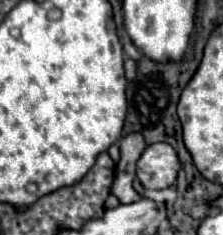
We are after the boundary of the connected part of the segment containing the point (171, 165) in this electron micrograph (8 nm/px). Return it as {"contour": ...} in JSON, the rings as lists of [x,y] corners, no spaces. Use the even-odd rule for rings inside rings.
{"contour":[[[162,142],[146,146],[136,166],[136,175],[146,190],[164,190],[174,186],[180,160],[176,150]]]}

